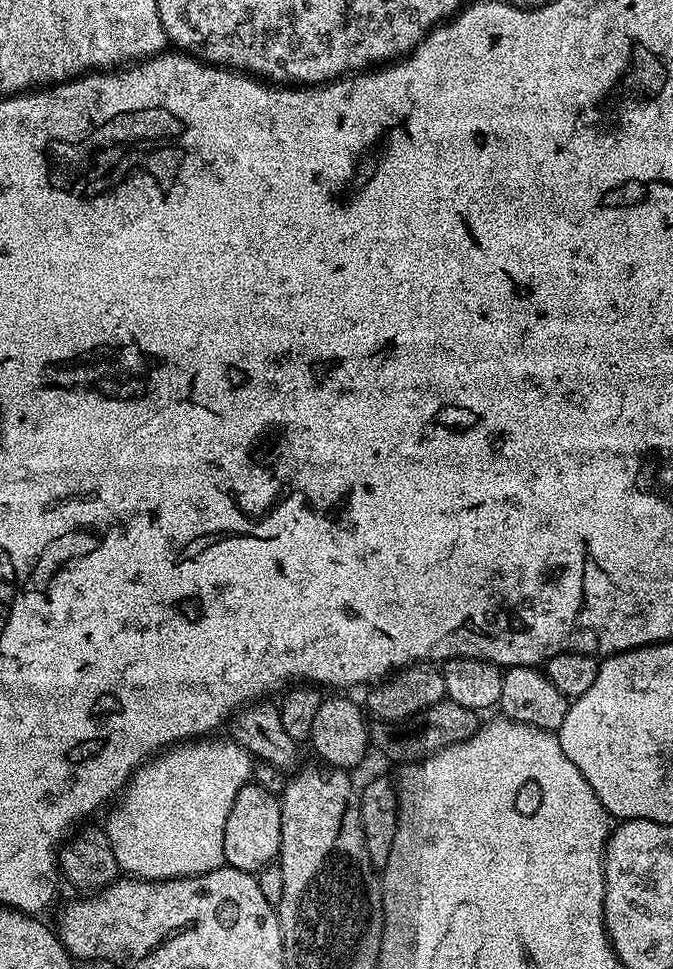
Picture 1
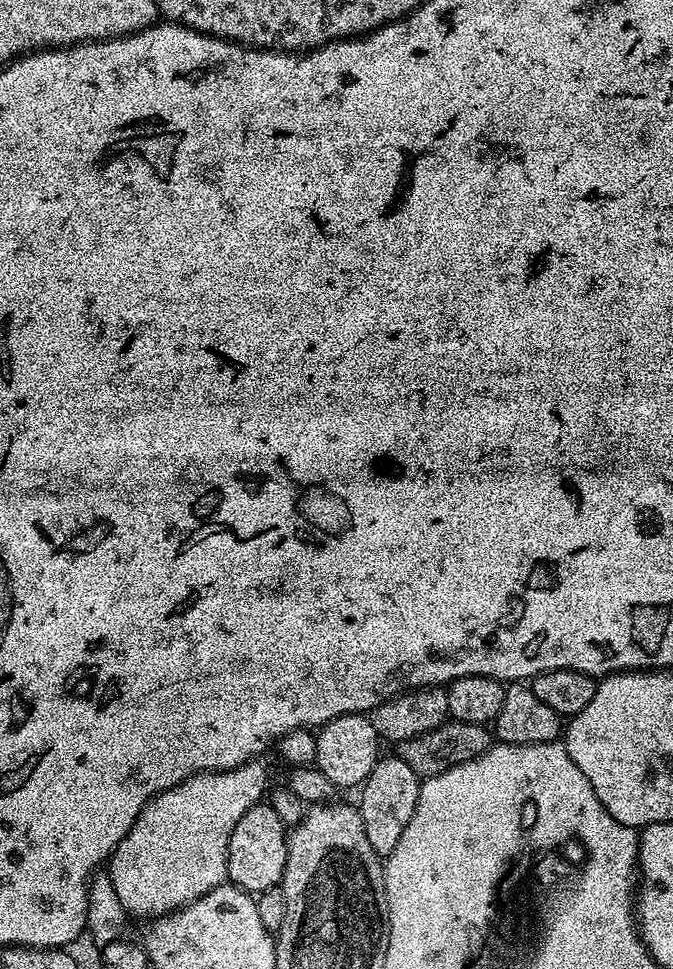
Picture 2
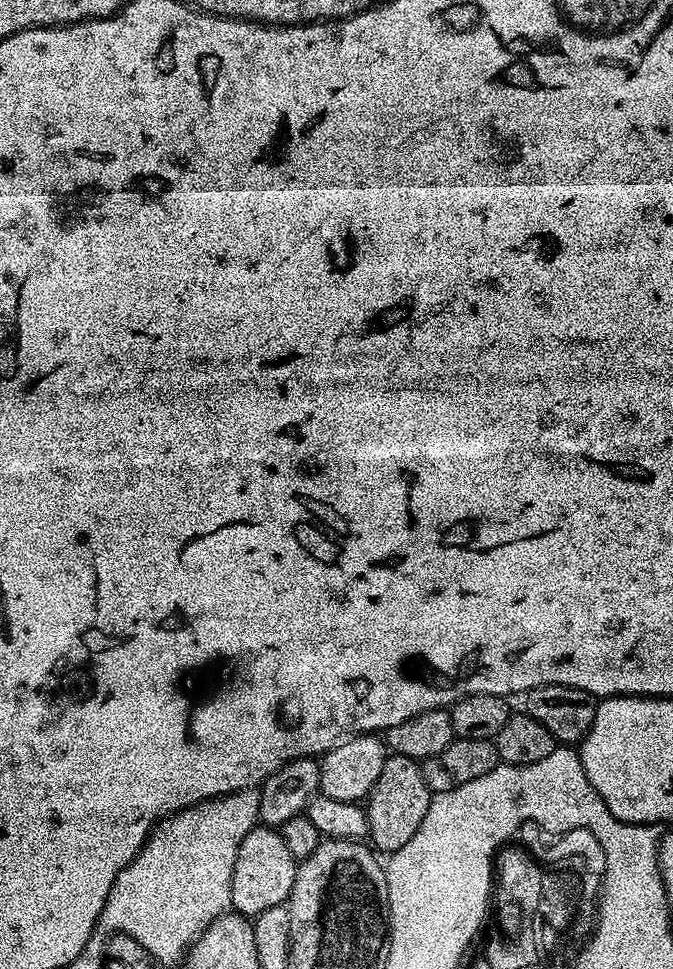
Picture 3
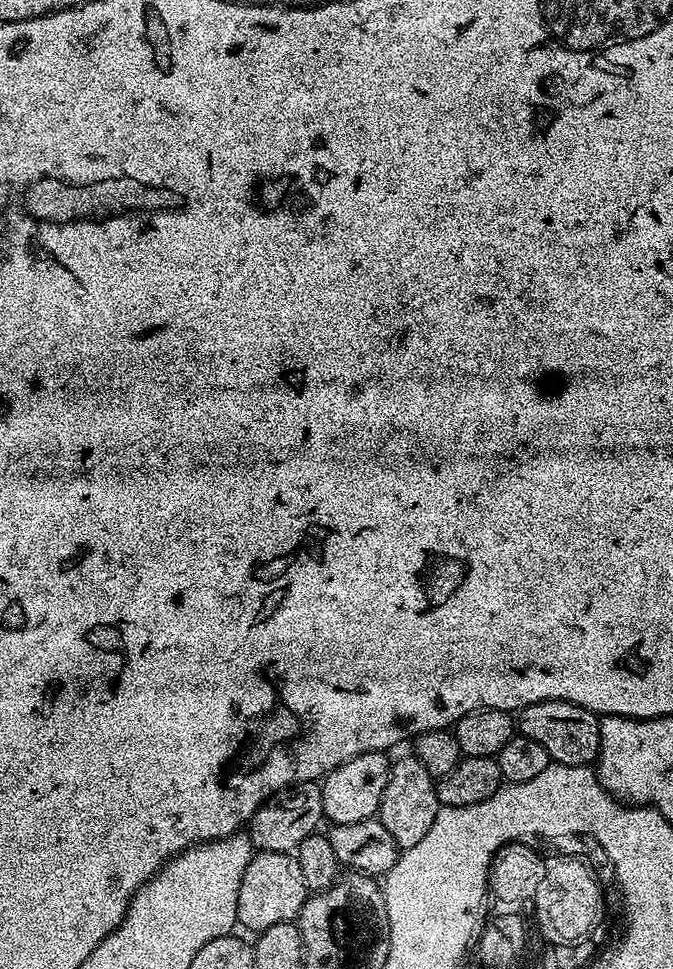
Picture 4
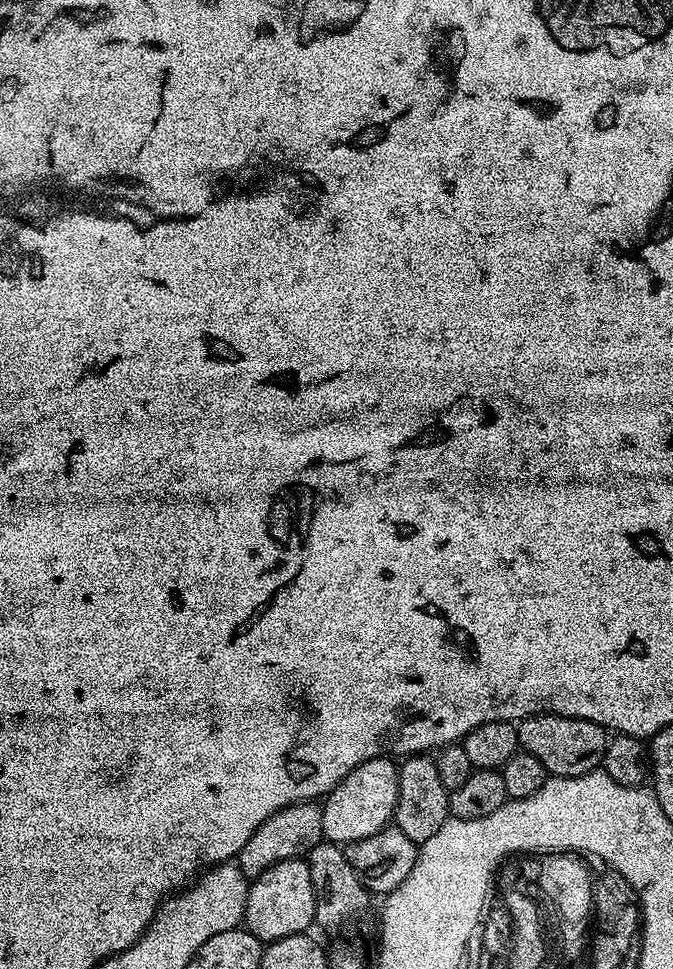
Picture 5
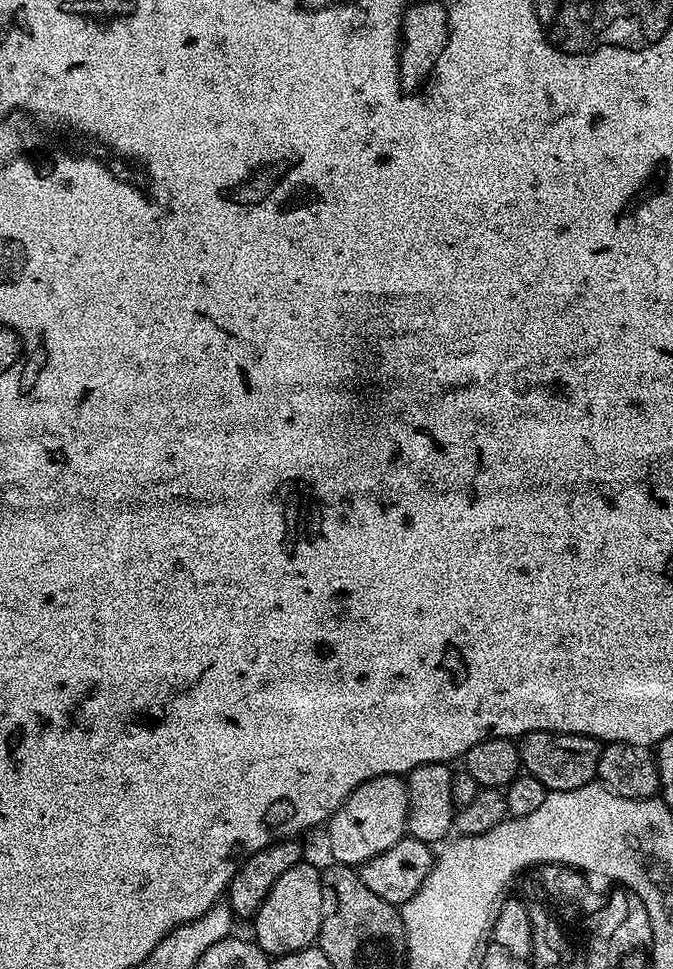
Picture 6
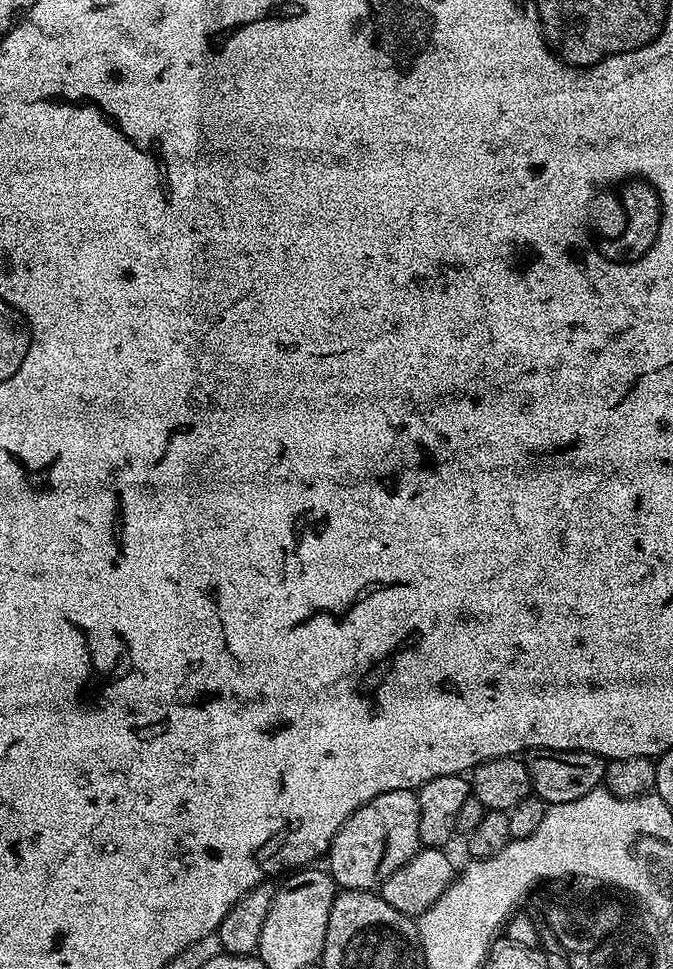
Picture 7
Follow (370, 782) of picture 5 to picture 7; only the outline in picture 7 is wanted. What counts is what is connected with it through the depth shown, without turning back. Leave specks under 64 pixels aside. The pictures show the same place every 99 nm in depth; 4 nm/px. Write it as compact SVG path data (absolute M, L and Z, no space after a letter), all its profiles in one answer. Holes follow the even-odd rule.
M395 788L370 798L370 802L366 802L350 814L350 818L340 827L338 834L334 834L332 845L326 853L326 868L341 889L376 890L383 880L394 874L394 870L410 862L410 858L415 856L421 847L418 832L418 795L411 788Z

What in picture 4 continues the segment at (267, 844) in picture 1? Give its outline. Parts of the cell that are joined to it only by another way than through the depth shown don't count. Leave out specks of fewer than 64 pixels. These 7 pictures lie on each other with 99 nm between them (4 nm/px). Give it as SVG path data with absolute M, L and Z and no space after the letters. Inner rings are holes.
M257 851L246 866L246 874L242 874L242 887L238 890L239 927L259 934L278 922L295 921L309 895L306 878L302 878L302 866L298 866L293 853Z

